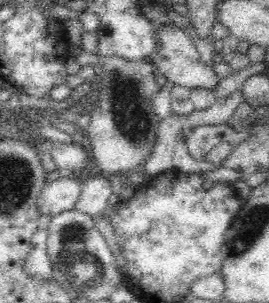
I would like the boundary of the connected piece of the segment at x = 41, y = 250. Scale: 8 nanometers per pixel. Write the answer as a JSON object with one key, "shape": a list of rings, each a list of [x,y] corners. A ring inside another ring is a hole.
{"shape":[[[39,228],[34,236],[31,238],[31,247],[27,254],[24,263],[24,272],[27,275],[32,275],[34,279],[50,279],[53,278],[53,268],[51,268],[51,262],[47,258],[47,238],[48,231],[46,229]]]}

